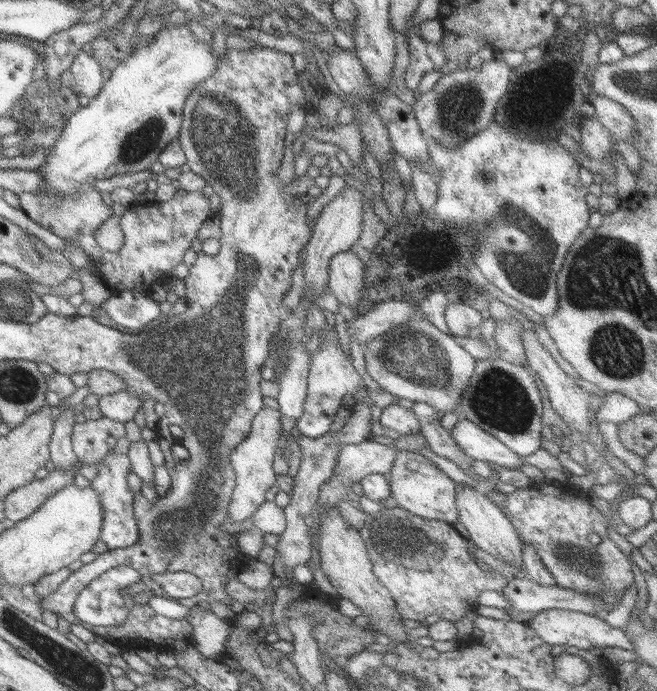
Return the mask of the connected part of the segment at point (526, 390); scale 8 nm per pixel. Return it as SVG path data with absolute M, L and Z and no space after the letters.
M501 359L475 361L471 378L461 391L459 416L479 426L516 456L529 456L540 448L540 430L543 427L539 391L531 376L525 367Z

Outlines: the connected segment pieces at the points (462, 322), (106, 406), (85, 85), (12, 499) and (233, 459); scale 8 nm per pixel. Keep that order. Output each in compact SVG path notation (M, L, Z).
M447 304L444 308L444 330L454 336L467 336L472 329L481 324L482 318L478 310L463 304Z
M125 390L99 397L98 400L97 407L103 417L124 424L132 422L142 401L133 394L127 394Z
M81 50L75 54L68 69L73 77L72 87L78 95L91 100L99 93L101 85L104 83L101 76L102 68L91 54Z
M76 462L67 473L53 471L45 478L41 478L41 480L34 479L32 482L4 496L2 500L4 518L17 523L30 516L57 490L72 485L72 481L80 466L81 464Z
M262 408L252 418L247 437L231 452L229 456L229 474L234 478L234 488L228 505L227 523L241 523L249 519L253 512L265 501L269 487L276 485L272 463L276 454L281 434L280 414L271 408Z

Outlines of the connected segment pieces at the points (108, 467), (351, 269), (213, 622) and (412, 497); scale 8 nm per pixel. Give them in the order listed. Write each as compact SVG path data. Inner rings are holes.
M124 453L107 454L99 462L97 476L88 485L97 498L101 513L99 542L109 549L125 548L137 541L137 526L132 516L132 492L126 484L130 472L130 464Z
M351 251L335 254L327 268L326 287L339 304L355 311L355 303L362 298L365 286L363 264Z
M194 605L187 613L190 633L193 636L193 647L201 656L217 661L225 652L225 640L229 636L229 623L215 616L203 605Z
M400 451L386 476L390 497L398 508L424 520L437 520L453 526L457 521L456 484L421 454Z

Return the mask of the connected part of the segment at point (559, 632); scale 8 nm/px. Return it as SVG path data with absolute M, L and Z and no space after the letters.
M559 609L542 610L536 612L531 619L523 623L527 628L531 628L545 644L551 646L573 646L579 650L594 648L595 651L611 646L611 648L621 648L621 650L633 650L633 643L629 641L625 631L608 625L607 622L597 616L583 614L582 612Z

